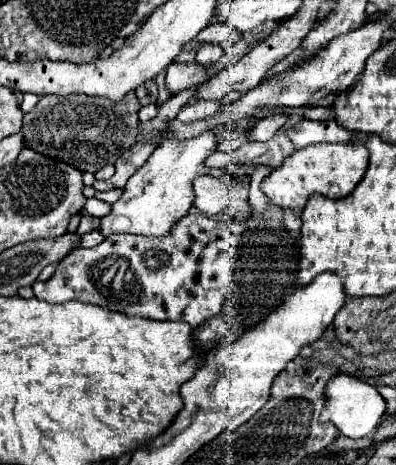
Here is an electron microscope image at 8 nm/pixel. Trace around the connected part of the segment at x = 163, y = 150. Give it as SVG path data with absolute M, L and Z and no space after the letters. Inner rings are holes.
M204 132L194 140L164 140L146 160L142 168L124 186L118 202L112 204L110 214L100 218L98 232L108 238L112 234L142 234L142 236L168 236L174 224L188 214L194 202L192 182L198 176L210 174L204 160L214 152L216 136Z

